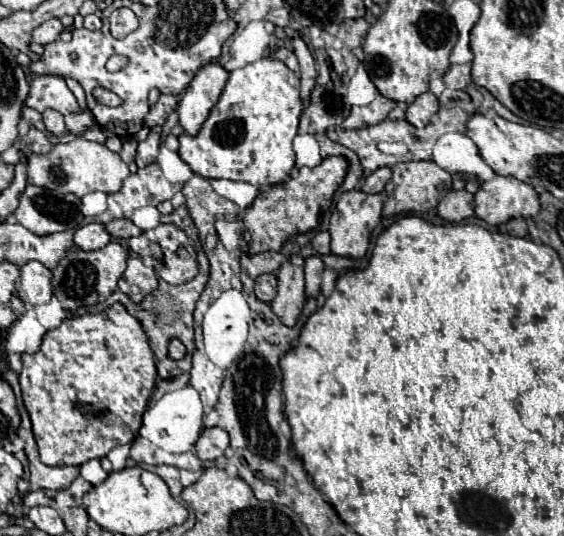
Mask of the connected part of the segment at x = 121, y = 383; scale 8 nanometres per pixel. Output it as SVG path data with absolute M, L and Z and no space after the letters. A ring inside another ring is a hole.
M121 304L101 314L85 314L63 320L61 328L49 330L37 354L23 354L19 384L31 418L41 462L47 466L81 466L93 458L105 458L115 446L133 442L139 434L141 416L155 388L155 356L141 324Z

